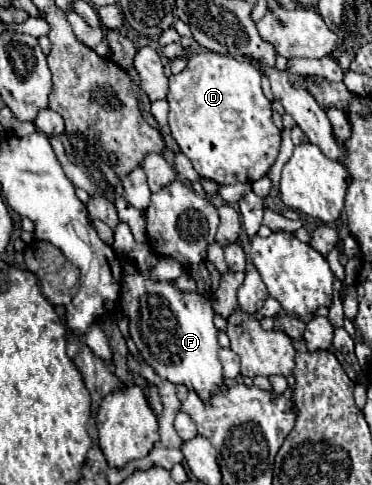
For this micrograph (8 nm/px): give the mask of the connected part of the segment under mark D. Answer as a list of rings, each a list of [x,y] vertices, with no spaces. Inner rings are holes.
[[[197,53],[189,57],[189,65],[169,77],[169,129],[177,141],[181,153],[191,159],[195,171],[219,185],[253,183],[267,175],[269,167],[277,159],[281,133],[273,125],[271,101],[261,91],[261,73],[249,61],[237,61],[231,55],[221,53]]]

